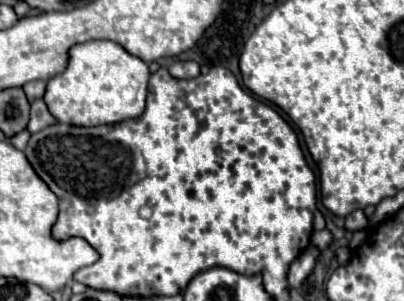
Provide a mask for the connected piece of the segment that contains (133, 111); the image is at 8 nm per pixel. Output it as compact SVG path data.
M110 40L84 42L70 50L70 66L64 70L64 74L48 80L44 102L58 122L74 126L118 124L142 116L148 80L148 64L126 52L120 44Z

